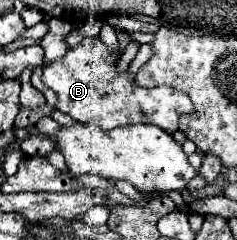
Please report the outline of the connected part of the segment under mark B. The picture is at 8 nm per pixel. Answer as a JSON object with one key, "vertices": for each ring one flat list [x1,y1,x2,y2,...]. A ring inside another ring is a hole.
{"vertices":[[84,37,82,43,68,49,62,59,46,65,42,81,46,87,56,91,56,109,80,123,96,123,104,131,122,125,148,123,164,129,166,133,174,133,178,129,178,117,194,109,190,97,174,91,172,87,136,87,134,79,128,73,116,73,116,59,118,57,110,55,108,47,104,47,100,37]]}

